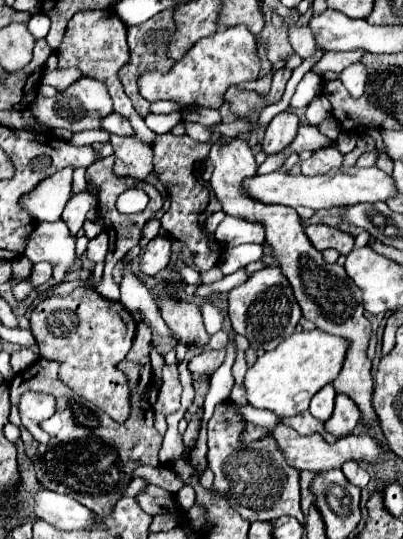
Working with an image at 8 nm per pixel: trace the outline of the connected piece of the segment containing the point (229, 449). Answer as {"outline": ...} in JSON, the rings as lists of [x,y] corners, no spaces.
{"outline":[[[223,401],[215,407],[213,417],[207,423],[207,431],[209,431],[209,469],[215,473],[215,481],[213,487],[209,489],[211,493],[219,493],[225,497],[225,501],[247,521],[273,521],[281,515],[293,515],[295,519],[299,519],[303,523],[303,511],[299,507],[299,471],[293,469],[291,465],[287,465],[283,451],[277,447],[277,441],[269,435],[265,435],[259,441],[251,441],[251,443],[243,443],[241,441],[241,433],[245,431],[247,421],[243,419],[243,415],[233,407],[233,403]]]}

